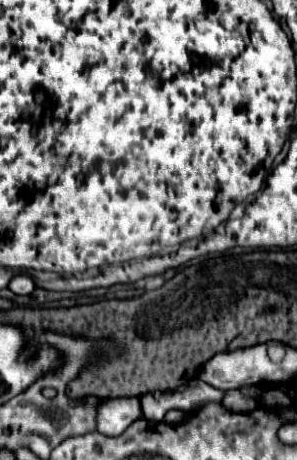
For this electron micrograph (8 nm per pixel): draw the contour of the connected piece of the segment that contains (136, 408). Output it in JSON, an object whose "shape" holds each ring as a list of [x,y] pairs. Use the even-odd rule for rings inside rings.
{"shape":[[[137,397],[107,399],[97,411],[97,431],[109,437],[121,435],[133,421],[137,421],[141,405]]]}

